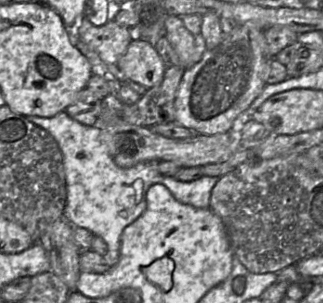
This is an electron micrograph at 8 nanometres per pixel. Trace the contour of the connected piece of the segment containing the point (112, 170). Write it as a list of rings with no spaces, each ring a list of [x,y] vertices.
[[[64,111],[49,118],[23,117],[46,130],[57,142],[63,157],[67,191],[63,216],[74,227],[85,228],[105,241],[108,251],[103,257],[110,267],[119,260],[123,229],[146,210],[146,194],[151,186],[163,185],[180,203],[200,209],[210,207],[211,192],[220,177],[201,176],[190,182],[178,181],[159,173],[160,161],[147,161],[130,168],[121,168],[114,163],[109,153],[106,132],[102,129],[83,125]]]

